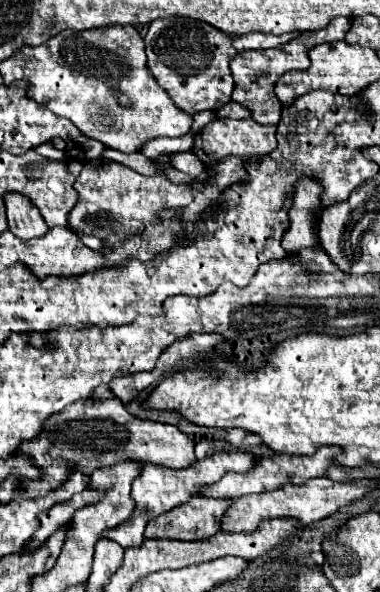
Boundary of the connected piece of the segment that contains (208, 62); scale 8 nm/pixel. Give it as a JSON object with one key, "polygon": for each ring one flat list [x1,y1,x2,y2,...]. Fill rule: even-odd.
{"polygon":[[166,17,150,23,148,35,144,37,148,67,156,77,158,85,166,89,172,101,186,113,194,115,198,111,218,111,230,101,232,95,232,75,228,63,244,49,270,49,284,45,296,39,298,33,286,35,266,35,266,33,250,33,250,35,226,35,208,23,200,23,194,19,182,17]]}

